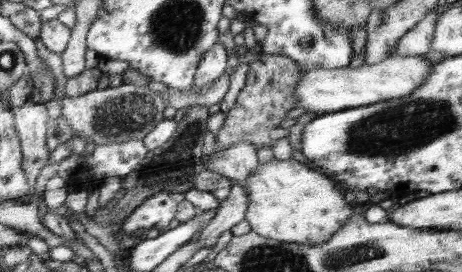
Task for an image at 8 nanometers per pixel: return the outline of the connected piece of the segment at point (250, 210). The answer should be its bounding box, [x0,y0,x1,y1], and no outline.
[242,158,354,246]

